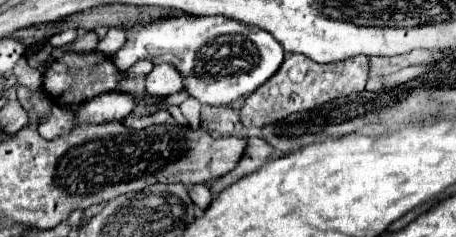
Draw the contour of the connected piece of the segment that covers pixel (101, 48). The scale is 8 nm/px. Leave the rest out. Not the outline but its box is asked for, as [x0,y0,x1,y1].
[96,27,126,55]

